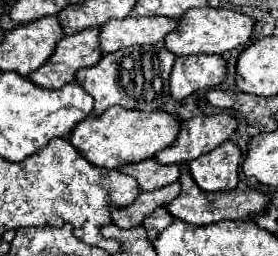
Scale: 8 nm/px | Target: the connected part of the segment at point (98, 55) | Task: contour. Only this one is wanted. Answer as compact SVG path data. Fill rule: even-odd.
M90 27L80 33L64 37L56 45L56 51L48 59L48 63L30 73L28 79L34 81L38 87L60 89L66 83L74 81L78 69L96 65L100 59L102 59L100 29Z

